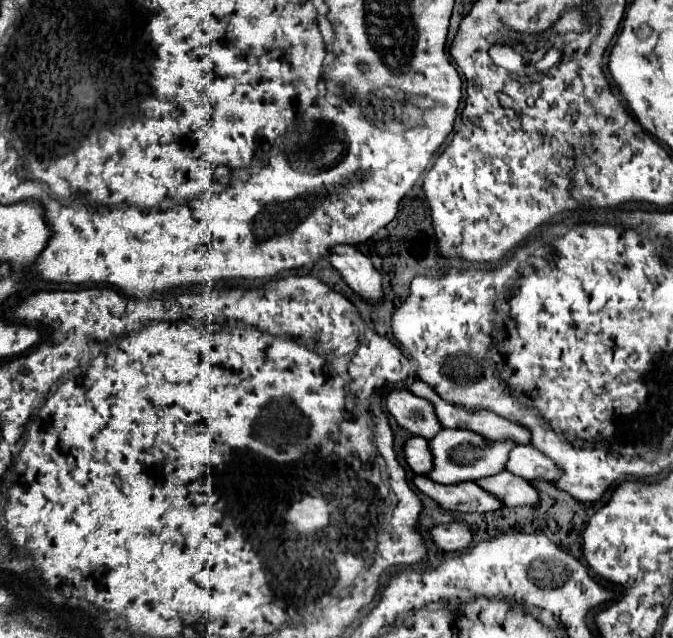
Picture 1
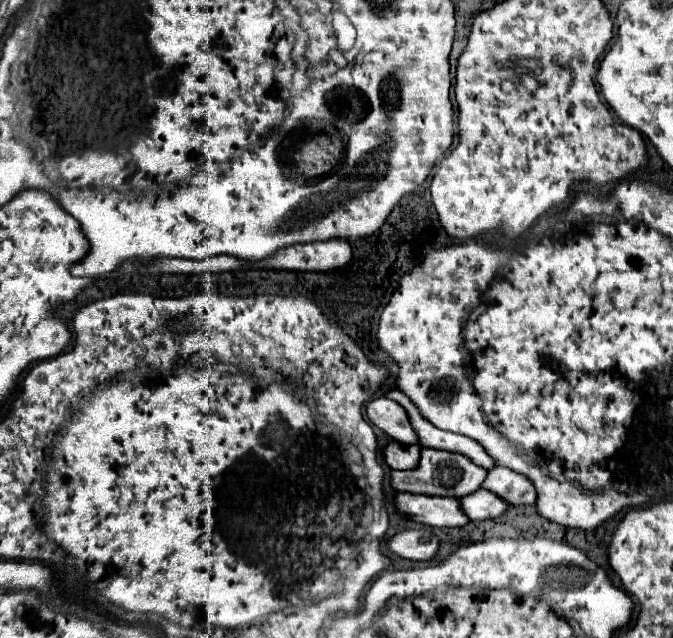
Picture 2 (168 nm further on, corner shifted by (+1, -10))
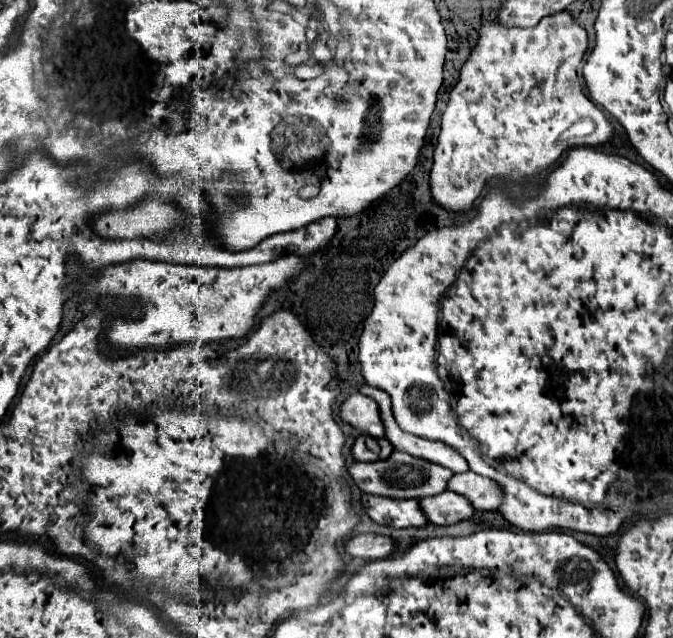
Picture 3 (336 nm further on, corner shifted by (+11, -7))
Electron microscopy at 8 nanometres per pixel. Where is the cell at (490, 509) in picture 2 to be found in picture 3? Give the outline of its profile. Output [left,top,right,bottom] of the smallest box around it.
[419,491,475,525]

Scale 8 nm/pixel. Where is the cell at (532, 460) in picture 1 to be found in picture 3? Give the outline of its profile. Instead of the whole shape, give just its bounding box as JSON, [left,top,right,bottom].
[447,471,503,511]

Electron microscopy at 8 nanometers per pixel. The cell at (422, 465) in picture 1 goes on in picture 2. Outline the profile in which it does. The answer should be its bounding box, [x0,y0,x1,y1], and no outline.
[383,442,421,470]

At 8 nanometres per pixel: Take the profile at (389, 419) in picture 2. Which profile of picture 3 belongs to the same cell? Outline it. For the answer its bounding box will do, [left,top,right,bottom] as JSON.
[341,393,385,439]

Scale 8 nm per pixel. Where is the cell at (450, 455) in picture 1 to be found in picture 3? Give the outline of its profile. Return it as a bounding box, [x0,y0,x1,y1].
[349,451,453,499]

